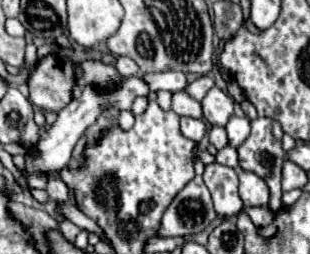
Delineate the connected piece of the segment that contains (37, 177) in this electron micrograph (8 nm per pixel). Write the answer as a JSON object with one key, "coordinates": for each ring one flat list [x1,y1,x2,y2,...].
{"coordinates":[[141,75,121,79,117,83,117,87,113,87,113,91,93,91,93,87,83,87,83,95,79,99,73,99,65,109,61,109,55,125,39,139,39,143,37,143,39,155,27,155,25,157,27,159,27,177,21,173,19,183,29,185,29,187,37,187,37,189,45,189,45,185,47,185,45,173,67,167,67,163,71,161,71,151,73,151,75,143,85,133,85,129,97,121,97,117,111,107,129,109,133,99,139,95,149,95,149,83,145,83,145,79]]}

